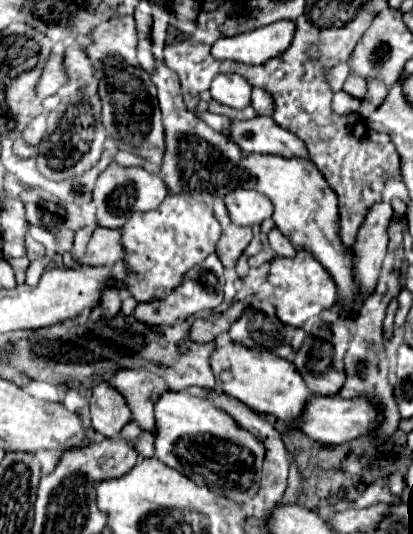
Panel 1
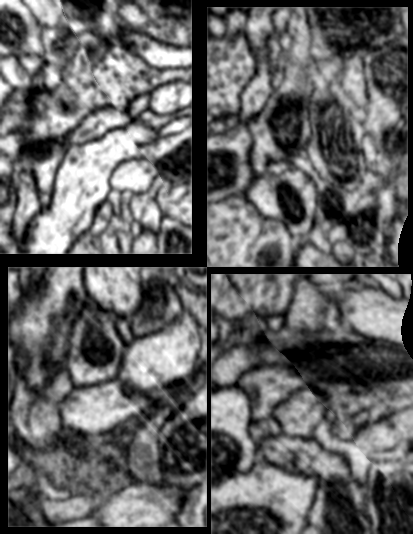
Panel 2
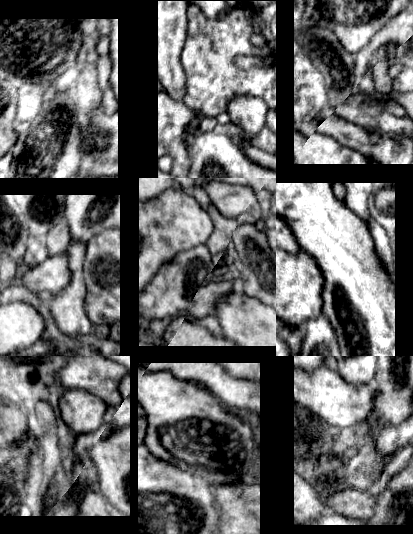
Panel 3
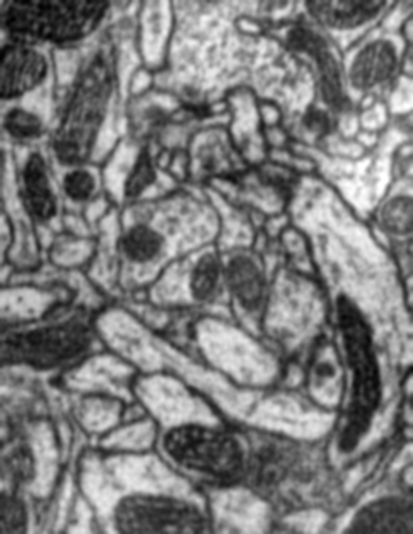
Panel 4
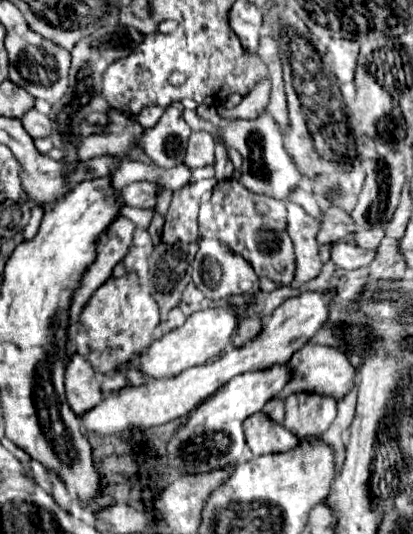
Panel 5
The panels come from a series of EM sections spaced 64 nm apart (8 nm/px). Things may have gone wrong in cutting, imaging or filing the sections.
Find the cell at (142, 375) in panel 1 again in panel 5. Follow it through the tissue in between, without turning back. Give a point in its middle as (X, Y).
(310, 368)

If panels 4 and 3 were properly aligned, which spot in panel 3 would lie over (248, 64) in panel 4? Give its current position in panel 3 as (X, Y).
(259, 78)

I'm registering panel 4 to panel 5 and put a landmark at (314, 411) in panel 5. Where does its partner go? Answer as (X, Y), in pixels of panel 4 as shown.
(91, 411)

